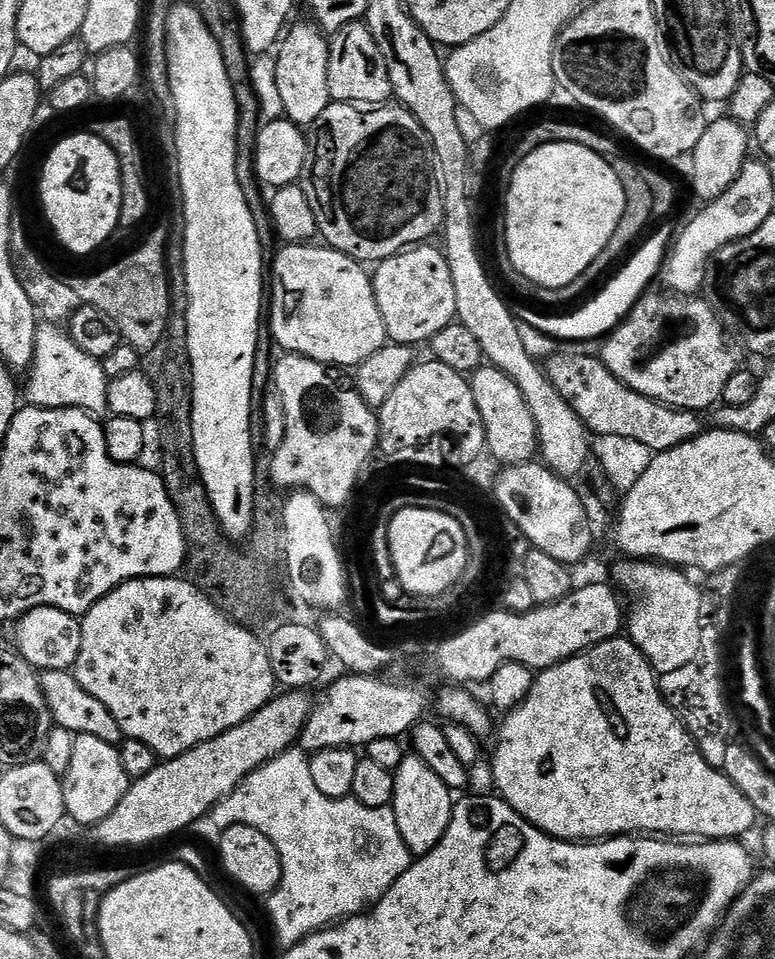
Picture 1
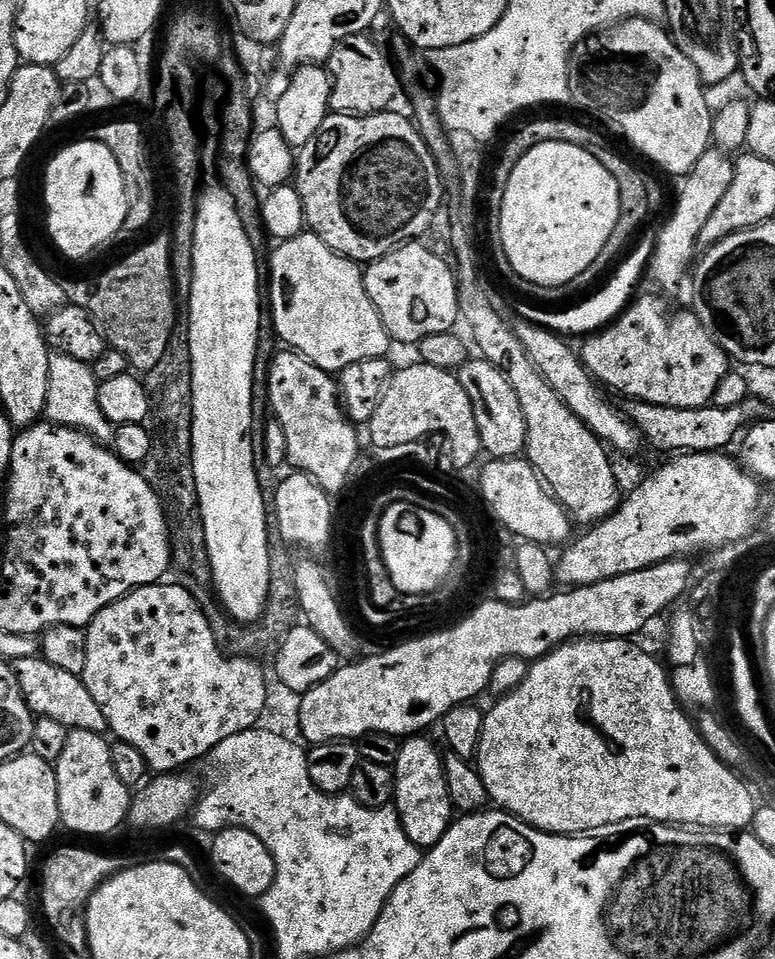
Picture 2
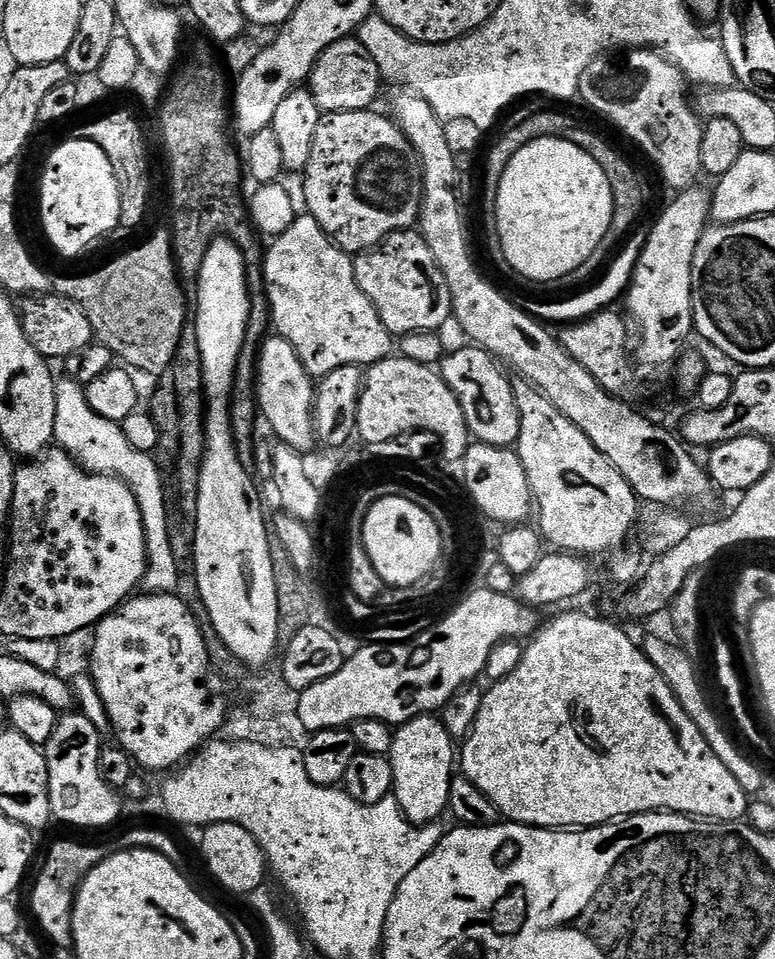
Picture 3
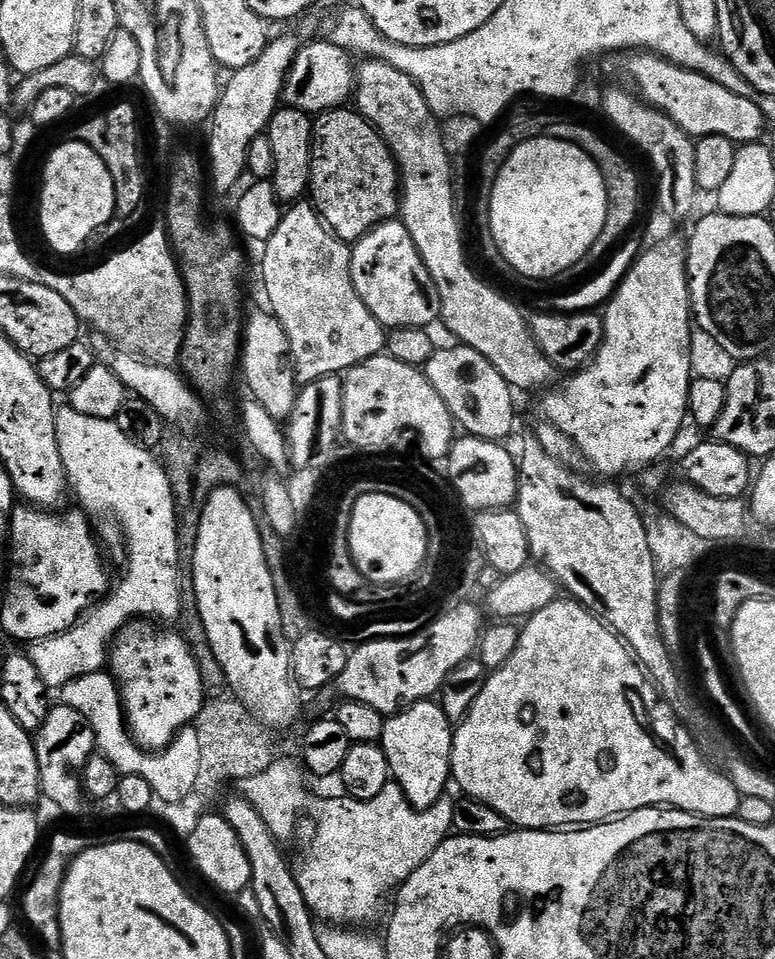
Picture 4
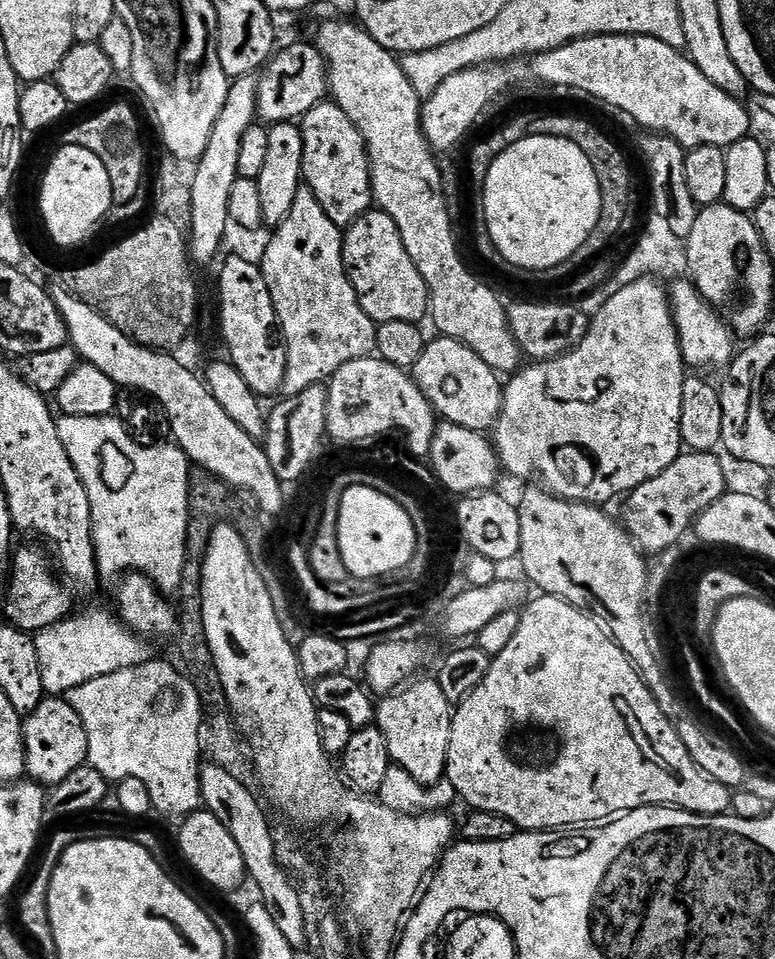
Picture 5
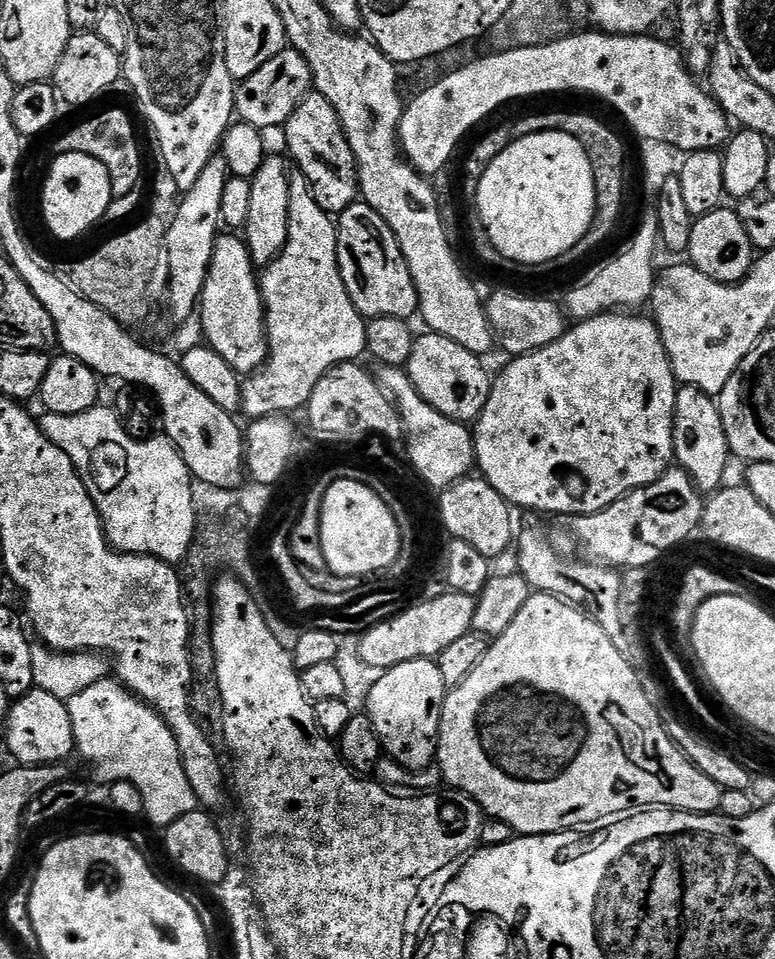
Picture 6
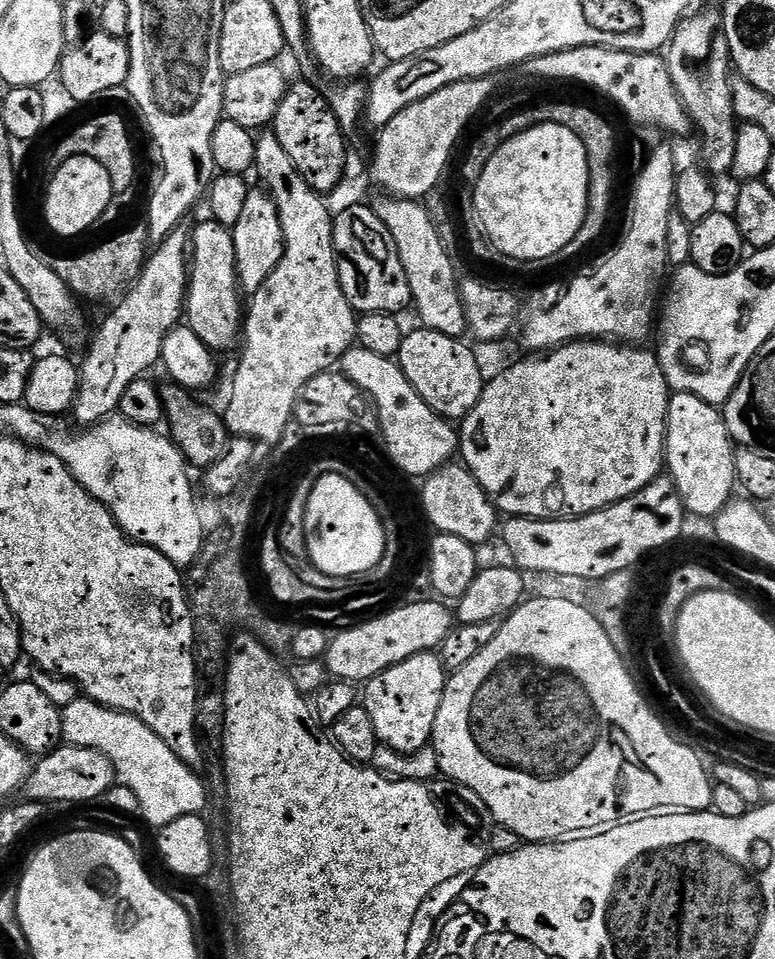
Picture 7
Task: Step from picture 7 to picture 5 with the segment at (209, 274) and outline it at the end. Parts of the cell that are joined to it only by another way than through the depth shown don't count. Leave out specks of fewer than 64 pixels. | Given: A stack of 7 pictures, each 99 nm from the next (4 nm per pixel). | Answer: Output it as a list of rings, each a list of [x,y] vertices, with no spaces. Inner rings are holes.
[[[232,256],[220,268],[220,328],[228,343],[231,364],[246,380],[246,385],[260,398],[279,393],[284,387],[288,349],[272,341],[272,331],[278,328],[270,286],[266,286],[264,271],[254,259]]]

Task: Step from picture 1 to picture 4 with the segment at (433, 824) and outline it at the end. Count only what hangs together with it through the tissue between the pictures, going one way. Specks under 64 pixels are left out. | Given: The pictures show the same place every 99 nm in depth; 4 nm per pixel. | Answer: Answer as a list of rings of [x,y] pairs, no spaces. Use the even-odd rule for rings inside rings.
[[[420,700],[404,711],[385,719],[380,747],[390,762],[392,780],[399,784],[415,808],[429,808],[445,799],[452,775],[452,737],[454,724],[446,718],[439,703]]]

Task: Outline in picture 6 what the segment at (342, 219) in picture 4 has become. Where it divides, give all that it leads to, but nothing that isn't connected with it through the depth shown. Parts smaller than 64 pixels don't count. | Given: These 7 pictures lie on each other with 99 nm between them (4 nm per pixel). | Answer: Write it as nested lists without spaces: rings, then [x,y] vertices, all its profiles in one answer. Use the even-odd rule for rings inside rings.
[[[313,90],[308,93],[288,123],[283,125],[283,132],[288,139],[287,155],[291,163],[308,179],[308,185],[312,187],[314,198],[322,210],[329,214],[339,214],[345,212],[351,204],[357,203],[360,180],[354,150],[350,150],[350,142],[342,130],[342,122],[334,106],[330,106],[330,102],[326,102],[320,92]]]

